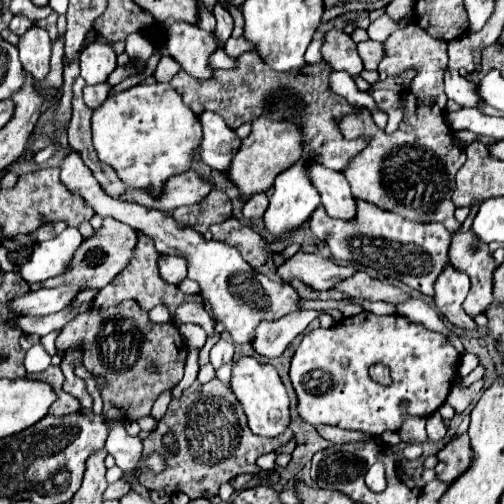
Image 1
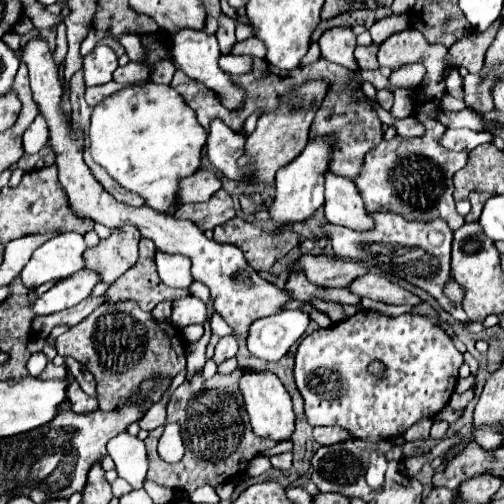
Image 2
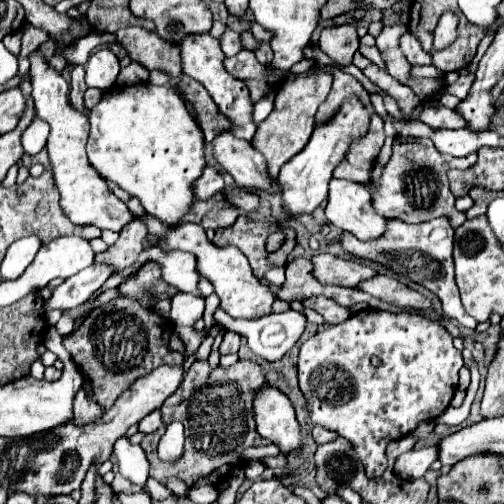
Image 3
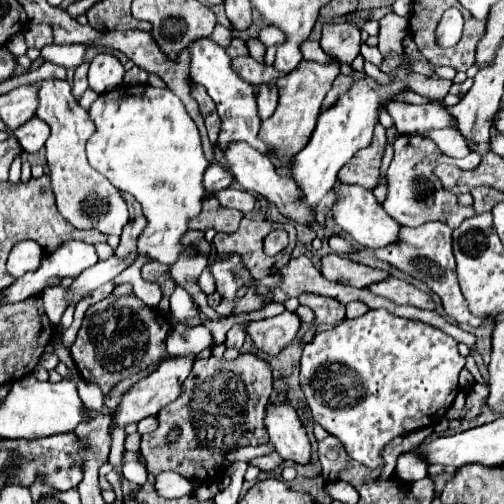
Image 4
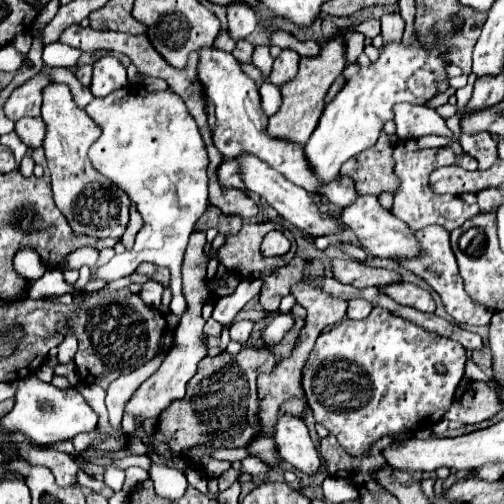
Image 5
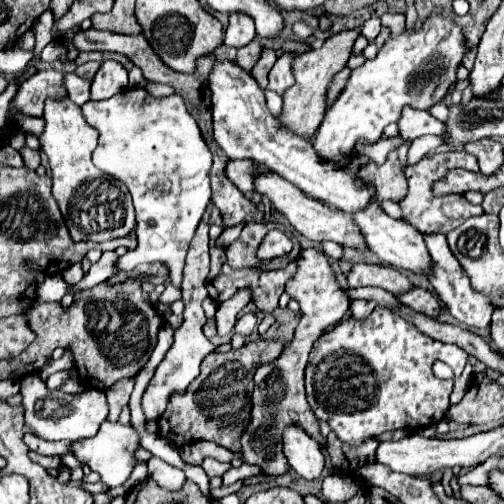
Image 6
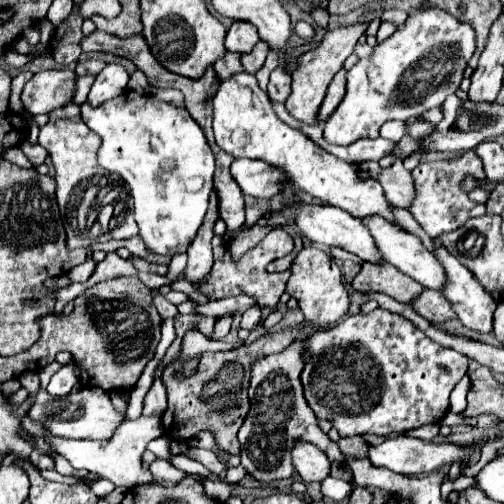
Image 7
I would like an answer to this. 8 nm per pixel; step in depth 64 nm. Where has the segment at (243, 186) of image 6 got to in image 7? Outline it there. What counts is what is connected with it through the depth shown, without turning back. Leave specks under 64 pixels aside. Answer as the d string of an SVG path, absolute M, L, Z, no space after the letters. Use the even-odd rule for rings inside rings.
M248 158L234 160L230 172L244 194L264 200L276 196L280 184L288 182L286 174L282 174L278 168L270 164L264 164L262 160L248 160Z

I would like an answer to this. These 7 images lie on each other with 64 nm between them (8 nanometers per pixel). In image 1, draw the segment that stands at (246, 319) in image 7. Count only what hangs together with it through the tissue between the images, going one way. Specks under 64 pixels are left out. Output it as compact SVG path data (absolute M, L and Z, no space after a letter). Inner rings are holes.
M218 340L216 346L210 350L210 364L218 370L222 364L232 362L232 356L234 356L234 344L226 340Z

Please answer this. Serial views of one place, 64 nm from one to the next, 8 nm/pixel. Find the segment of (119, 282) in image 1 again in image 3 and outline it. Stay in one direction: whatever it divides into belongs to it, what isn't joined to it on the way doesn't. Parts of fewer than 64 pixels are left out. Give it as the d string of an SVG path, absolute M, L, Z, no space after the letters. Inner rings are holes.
M152 260L142 264L136 274L126 278L118 286L118 298L140 300L140 304L144 304L146 308L152 308L156 302L160 302L164 298L172 298L176 294L178 294L178 290L162 280L158 264Z

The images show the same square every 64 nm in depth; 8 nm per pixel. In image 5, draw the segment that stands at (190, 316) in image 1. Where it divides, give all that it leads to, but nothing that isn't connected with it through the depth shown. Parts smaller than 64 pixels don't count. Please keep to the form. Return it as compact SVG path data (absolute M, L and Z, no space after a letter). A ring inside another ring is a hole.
M144 86L120 88L104 98L94 98L86 106L86 114L102 130L100 138L88 150L92 166L114 186L122 188L136 202L138 212L144 218L134 248L116 254L108 264L98 266L98 270L90 274L90 282L110 282L130 276L142 262L168 266L172 286L176 286L170 312L182 316L186 312L180 276L182 258L194 224L208 206L208 156L198 126L178 94L172 90L150 92Z

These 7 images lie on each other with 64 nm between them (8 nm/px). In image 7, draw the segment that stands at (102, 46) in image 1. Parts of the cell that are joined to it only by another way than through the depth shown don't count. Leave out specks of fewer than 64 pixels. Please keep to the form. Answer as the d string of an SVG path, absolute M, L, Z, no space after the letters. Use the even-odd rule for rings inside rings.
M106 64L92 84L88 102L92 106L98 106L104 100L112 100L114 96L124 94L126 86L128 86L128 72L120 64Z

